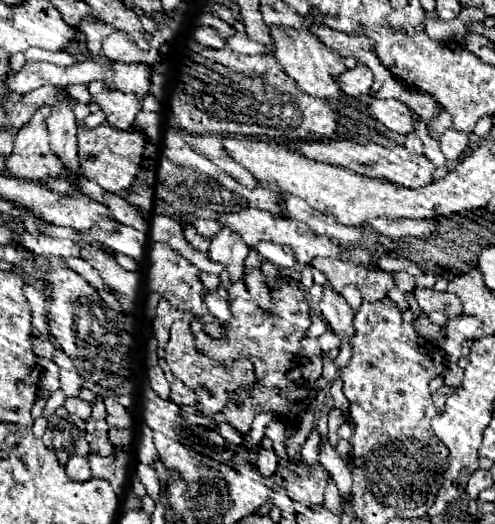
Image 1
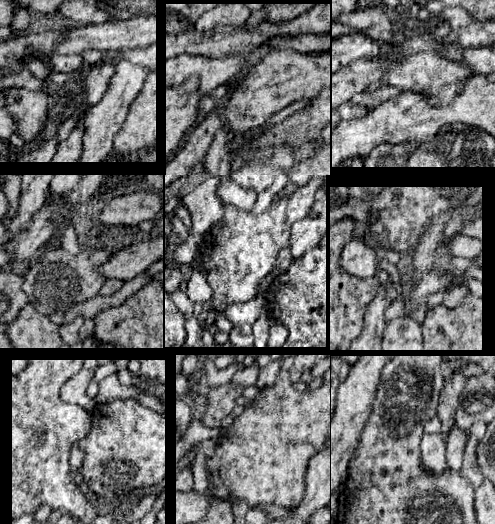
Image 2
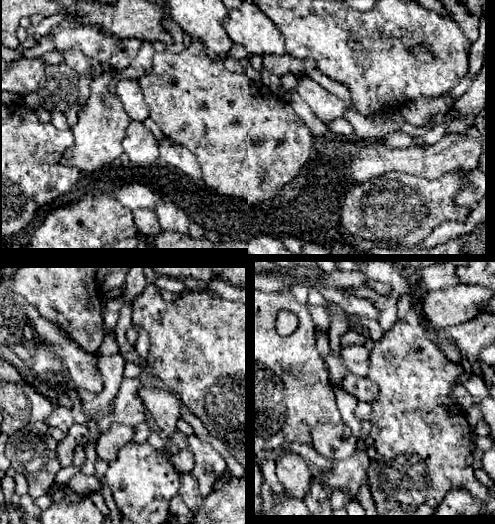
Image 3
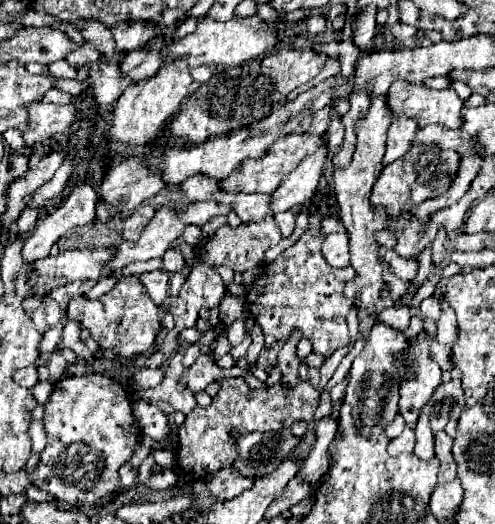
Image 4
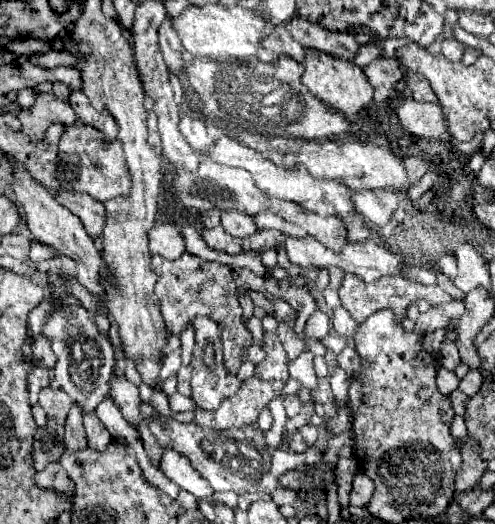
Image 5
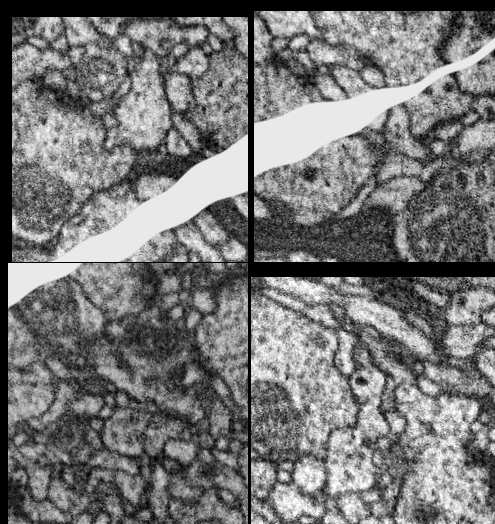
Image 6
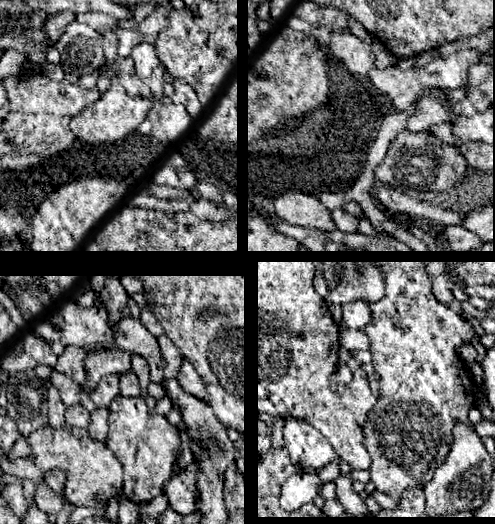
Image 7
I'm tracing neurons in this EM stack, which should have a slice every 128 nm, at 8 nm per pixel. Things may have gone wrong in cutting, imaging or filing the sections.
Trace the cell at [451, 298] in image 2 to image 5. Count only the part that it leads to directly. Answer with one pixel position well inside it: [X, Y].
[44, 356]

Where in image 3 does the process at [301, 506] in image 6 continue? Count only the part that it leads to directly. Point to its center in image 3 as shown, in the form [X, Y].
[226, 512]

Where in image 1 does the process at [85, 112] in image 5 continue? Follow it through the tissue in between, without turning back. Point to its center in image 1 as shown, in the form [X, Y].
[123, 110]

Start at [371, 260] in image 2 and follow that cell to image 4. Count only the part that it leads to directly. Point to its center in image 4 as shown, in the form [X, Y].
[335, 248]

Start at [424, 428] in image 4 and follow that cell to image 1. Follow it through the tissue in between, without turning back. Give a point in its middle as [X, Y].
[100, 445]

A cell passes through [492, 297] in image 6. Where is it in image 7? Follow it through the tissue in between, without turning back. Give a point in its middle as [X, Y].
[462, 241]

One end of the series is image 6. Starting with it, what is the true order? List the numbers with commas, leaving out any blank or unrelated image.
6, 3, 7, 1, 5, 4, 2

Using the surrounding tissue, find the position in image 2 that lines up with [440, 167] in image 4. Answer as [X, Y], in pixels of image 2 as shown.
[463, 149]

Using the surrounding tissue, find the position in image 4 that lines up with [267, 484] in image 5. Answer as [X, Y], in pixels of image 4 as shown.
[227, 484]

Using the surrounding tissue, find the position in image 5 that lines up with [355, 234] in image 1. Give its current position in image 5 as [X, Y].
[366, 236]

